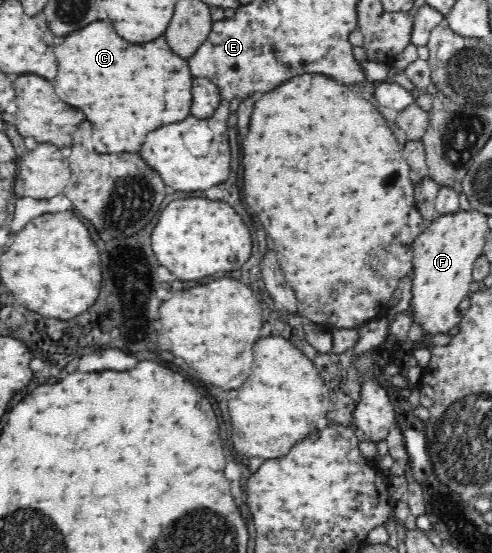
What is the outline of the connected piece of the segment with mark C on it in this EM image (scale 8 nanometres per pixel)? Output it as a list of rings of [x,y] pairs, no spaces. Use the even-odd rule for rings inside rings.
[[[93,22],[85,30],[69,34],[57,50],[59,74],[55,78],[55,92],[71,106],[85,112],[93,128],[93,140],[99,154],[117,152],[139,152],[139,144],[147,132],[153,132],[165,124],[181,122],[189,116],[192,101],[192,72],[188,62],[169,50],[165,37],[157,38],[147,46],[131,46],[127,40],[117,36],[111,22]]]

